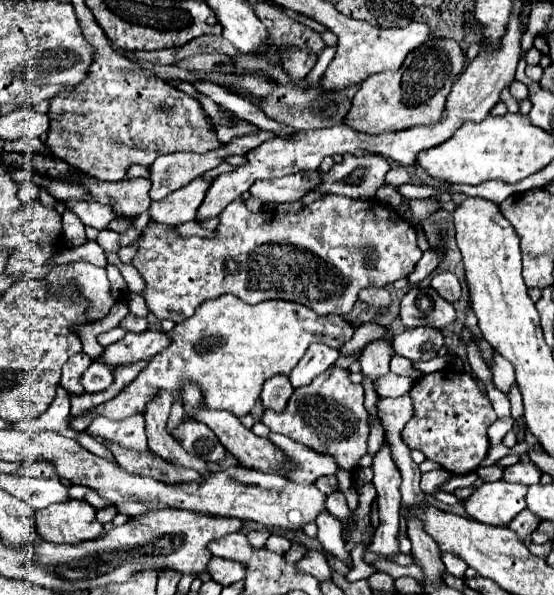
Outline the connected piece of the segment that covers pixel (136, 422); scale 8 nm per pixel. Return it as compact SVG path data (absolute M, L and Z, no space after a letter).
M134 415L132 419L110 421L110 419L94 419L86 429L90 437L102 437L110 443L116 443L124 449L138 451L138 453L152 453L146 443L144 433L144 417Z

